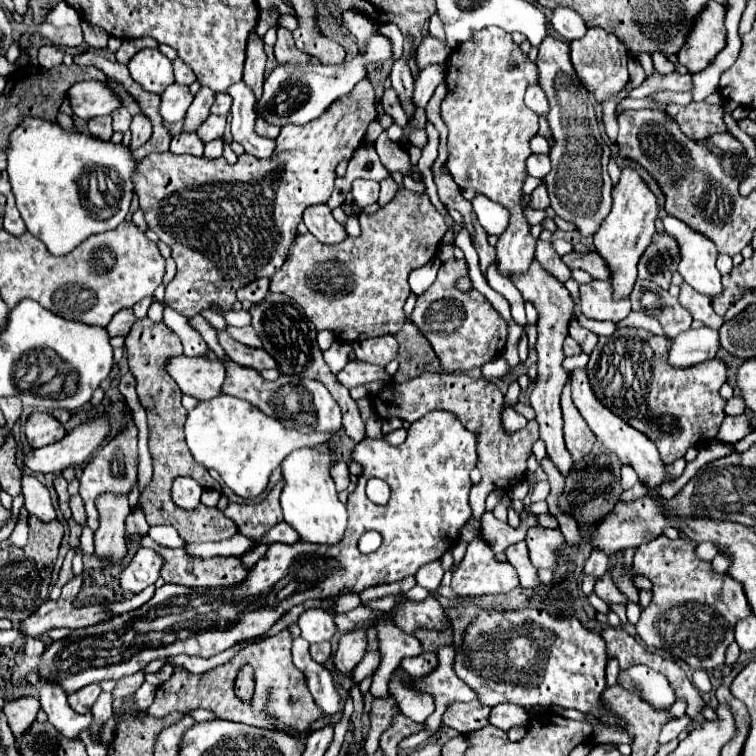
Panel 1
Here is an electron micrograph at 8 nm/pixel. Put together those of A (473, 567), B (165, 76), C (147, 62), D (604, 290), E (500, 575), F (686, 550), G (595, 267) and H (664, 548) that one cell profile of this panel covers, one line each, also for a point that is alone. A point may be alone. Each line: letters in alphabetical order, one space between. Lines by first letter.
A E
B C
D
F H
G

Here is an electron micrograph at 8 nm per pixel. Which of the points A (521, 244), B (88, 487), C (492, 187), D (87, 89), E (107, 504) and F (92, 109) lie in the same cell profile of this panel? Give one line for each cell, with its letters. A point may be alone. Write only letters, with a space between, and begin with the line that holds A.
A C
B
D F
E

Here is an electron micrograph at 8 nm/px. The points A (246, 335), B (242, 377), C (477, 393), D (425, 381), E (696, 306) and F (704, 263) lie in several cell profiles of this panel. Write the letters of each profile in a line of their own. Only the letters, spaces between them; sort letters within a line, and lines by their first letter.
A
B
C D
E
F

